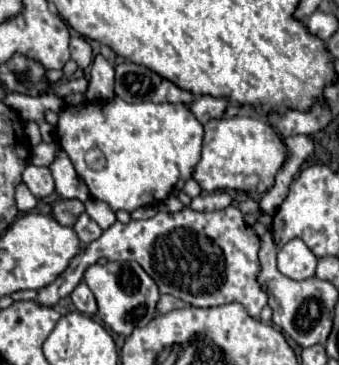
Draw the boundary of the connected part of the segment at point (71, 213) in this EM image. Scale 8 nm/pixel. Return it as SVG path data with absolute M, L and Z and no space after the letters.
M57 199L53 203L53 217L65 227L73 227L75 219L79 219L81 213L85 213L85 205L77 199L71 199L71 201Z

